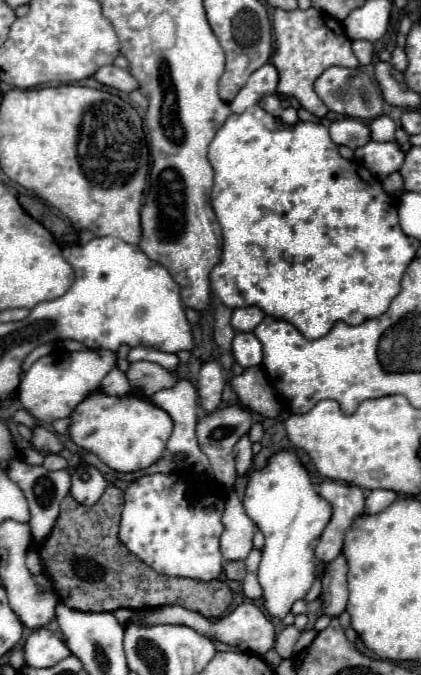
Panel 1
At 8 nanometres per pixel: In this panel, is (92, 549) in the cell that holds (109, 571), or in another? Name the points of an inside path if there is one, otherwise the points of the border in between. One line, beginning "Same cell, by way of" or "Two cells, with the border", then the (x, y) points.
Same cell, by way of (100, 558)

